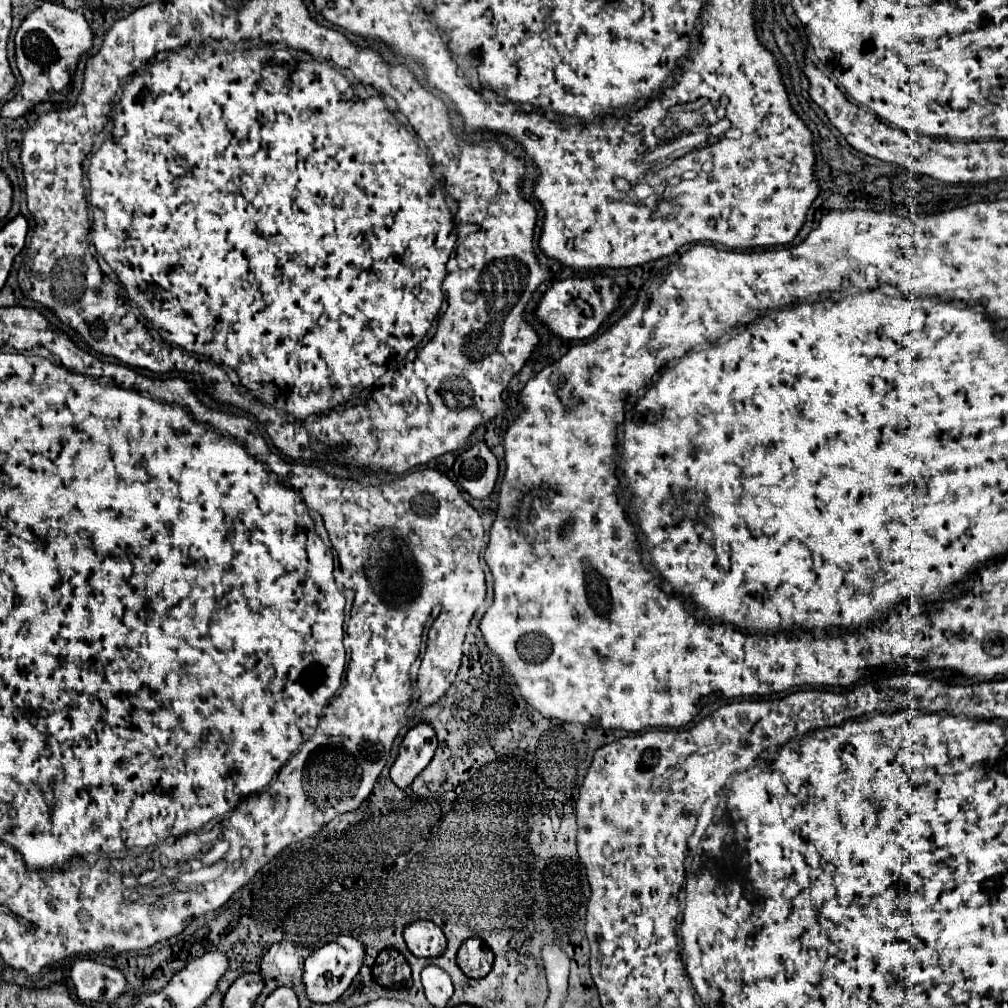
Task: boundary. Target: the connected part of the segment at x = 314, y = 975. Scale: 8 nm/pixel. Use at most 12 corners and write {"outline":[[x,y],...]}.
{"outline":[[352,936],[312,952],[308,998],[338,1000],[360,972],[364,944]]}

